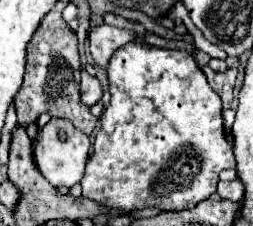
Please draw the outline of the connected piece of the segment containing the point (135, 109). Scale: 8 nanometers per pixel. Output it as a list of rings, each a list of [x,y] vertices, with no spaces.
[[[130,42],[122,48],[118,48],[114,52],[114,56],[110,58],[108,64],[108,80],[110,80],[110,104],[104,110],[102,118],[100,118],[100,132],[96,134],[94,140],[94,154],[90,156],[88,164],[86,164],[86,172],[82,178],[82,196],[88,200],[94,200],[98,204],[110,206],[110,208],[120,208],[120,210],[144,210],[144,208],[160,208],[160,210],[188,210],[194,208],[196,204],[200,204],[202,200],[206,200],[210,194],[216,192],[216,184],[218,184],[218,174],[226,168],[236,168],[236,160],[234,160],[234,152],[232,146],[226,140],[224,134],[224,126],[222,126],[222,102],[220,96],[208,86],[208,80],[204,76],[204,72],[196,66],[194,58],[190,52],[172,52],[166,48],[152,48],[148,44],[136,44]]]

